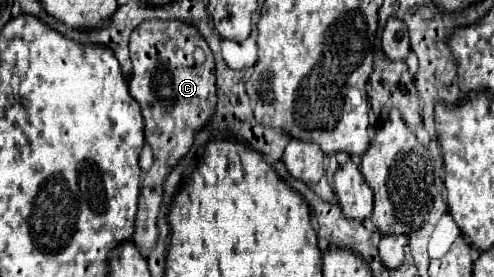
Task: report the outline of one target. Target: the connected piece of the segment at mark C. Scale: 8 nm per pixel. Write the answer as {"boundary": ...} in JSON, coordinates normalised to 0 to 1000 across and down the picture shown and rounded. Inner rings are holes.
{"boundary":[[[298,69],[281,83],[273,119],[265,119],[261,177],[269,220],[261,329],[285,379],[294,430],[294,509],[310,545],[310,596],[294,625],[285,668],[285,718],[269,856],[289,928],[298,928],[318,877],[314,805],[326,740],[330,646],[342,610],[358,596],[366,567],[374,567],[374,552],[391,523],[395,480],[427,430],[435,401],[435,220],[419,148],[411,148],[411,126],[403,126],[395,90],[354,69]]]}

